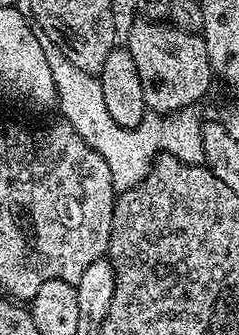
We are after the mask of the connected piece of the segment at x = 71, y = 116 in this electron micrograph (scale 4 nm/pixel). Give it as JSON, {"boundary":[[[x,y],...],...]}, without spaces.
{"boundary":[[[49,45],[46,49],[46,60],[50,64],[50,70],[54,72],[54,86],[56,88],[56,99],[58,110],[61,110],[63,121],[72,126],[84,140],[100,156],[106,160],[106,165],[110,168],[110,180],[112,187],[117,191],[129,190],[139,186],[140,181],[152,170],[152,164],[156,161],[161,152],[174,156],[183,163],[194,163],[203,165],[205,163],[205,145],[202,143],[204,135],[204,115],[201,105],[183,107],[178,112],[167,113],[163,116],[146,116],[137,124],[134,129],[127,130],[124,126],[119,126],[114,122],[114,116],[110,116],[109,109],[106,108],[106,99],[102,96],[102,84],[95,74],[82,72],[82,68],[74,68],[70,60],[66,60],[64,53],[57,46]]]}

